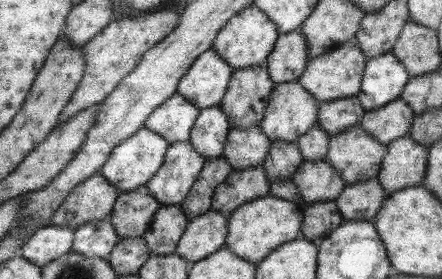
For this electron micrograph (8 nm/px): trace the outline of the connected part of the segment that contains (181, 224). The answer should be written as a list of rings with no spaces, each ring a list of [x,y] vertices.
[[[161,205],[153,214],[148,229],[141,236],[151,255],[169,255],[187,224],[186,216],[177,205]]]

